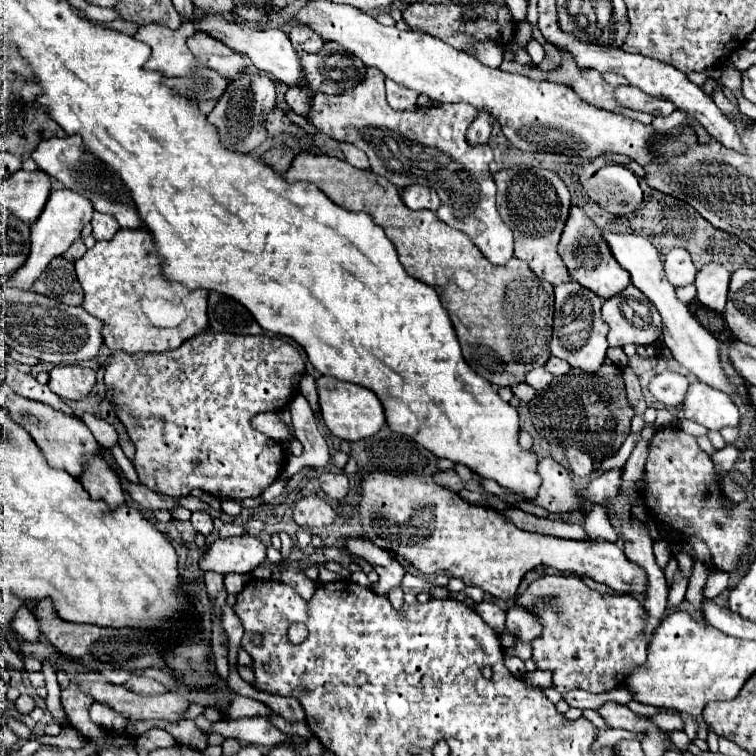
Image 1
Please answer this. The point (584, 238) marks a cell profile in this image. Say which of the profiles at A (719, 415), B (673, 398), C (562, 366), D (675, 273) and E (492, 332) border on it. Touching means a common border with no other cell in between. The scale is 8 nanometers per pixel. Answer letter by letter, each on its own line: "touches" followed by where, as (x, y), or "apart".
A: apart
B: apart
C: apart
D: apart
E: apart

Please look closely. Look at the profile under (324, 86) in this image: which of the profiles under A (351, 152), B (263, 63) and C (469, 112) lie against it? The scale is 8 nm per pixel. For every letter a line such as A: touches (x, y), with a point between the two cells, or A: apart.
A: apart
B: touches (305, 73)
C: touches (347, 90)

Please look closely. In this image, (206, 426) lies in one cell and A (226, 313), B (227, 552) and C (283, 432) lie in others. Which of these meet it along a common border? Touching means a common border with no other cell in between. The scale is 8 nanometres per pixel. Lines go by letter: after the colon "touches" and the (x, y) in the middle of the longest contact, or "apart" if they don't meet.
A: touches (235, 334)
B: apart
C: touches (260, 430)

